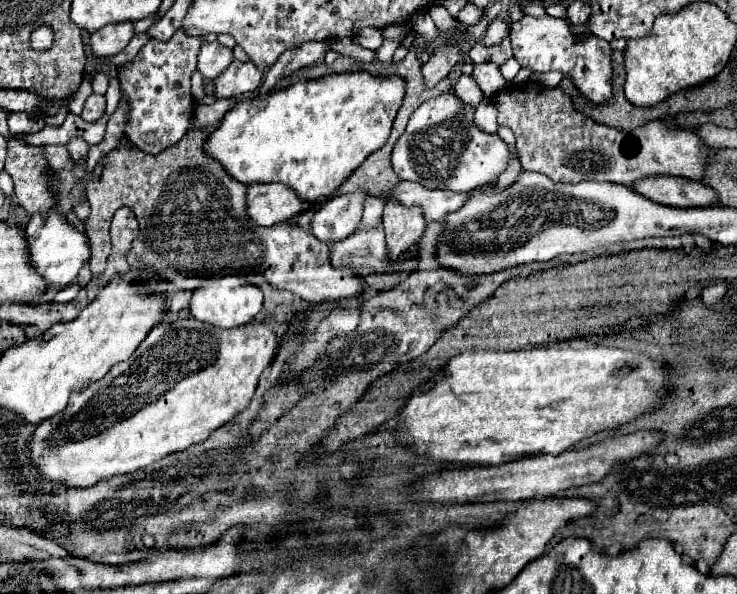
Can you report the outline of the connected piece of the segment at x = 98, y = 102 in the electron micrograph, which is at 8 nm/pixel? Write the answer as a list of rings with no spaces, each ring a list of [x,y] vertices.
[[[89,95],[85,101],[85,107],[81,111],[81,117],[85,121],[97,121],[105,111],[105,97],[103,95]]]

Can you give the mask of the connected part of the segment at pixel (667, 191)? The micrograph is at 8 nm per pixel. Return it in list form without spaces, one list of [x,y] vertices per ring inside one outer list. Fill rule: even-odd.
[[[655,177],[641,179],[633,189],[647,199],[669,207],[717,207],[719,199],[715,189],[701,181],[685,177]]]

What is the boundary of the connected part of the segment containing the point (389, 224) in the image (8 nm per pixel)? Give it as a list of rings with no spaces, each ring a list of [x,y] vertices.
[[[387,199],[383,211],[383,227],[387,235],[387,249],[391,257],[399,257],[401,251],[409,249],[409,243],[415,243],[425,227],[425,215],[419,205],[405,207],[397,199]]]

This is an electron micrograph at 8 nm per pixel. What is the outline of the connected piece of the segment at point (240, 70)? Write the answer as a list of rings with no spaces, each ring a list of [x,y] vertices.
[[[233,61],[217,79],[215,79],[215,95],[221,97],[241,97],[247,93],[255,93],[263,81],[263,73],[253,67],[251,61]]]

